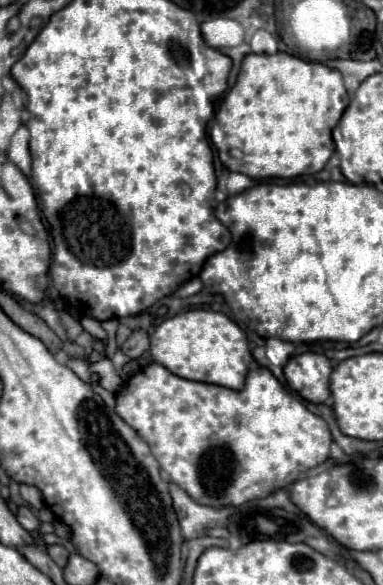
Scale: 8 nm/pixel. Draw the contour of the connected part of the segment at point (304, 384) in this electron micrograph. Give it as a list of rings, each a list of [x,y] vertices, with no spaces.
[[[318,353],[294,355],[284,367],[286,383],[310,403],[324,403],[330,397],[330,373],[330,359]]]

